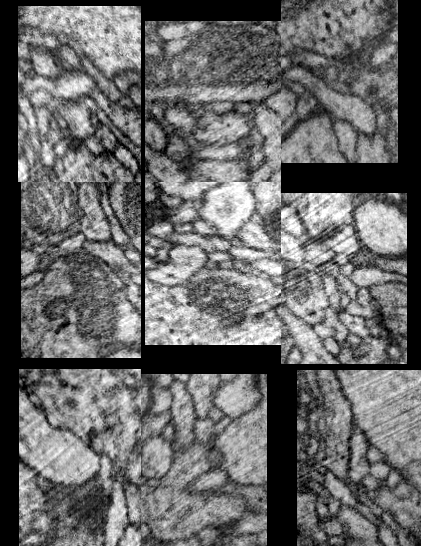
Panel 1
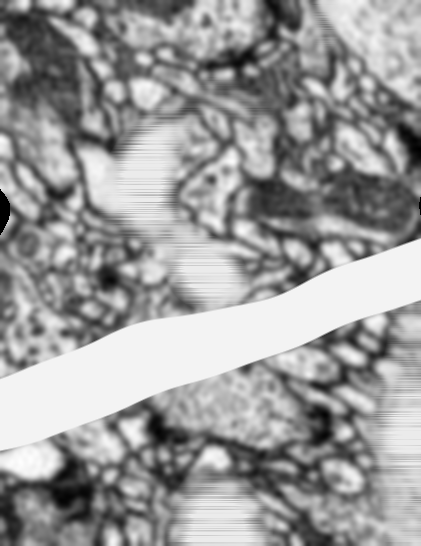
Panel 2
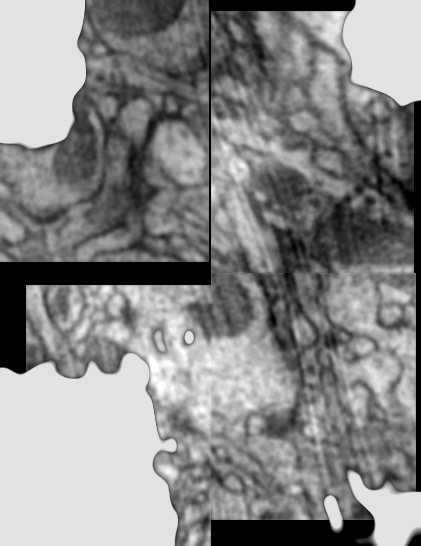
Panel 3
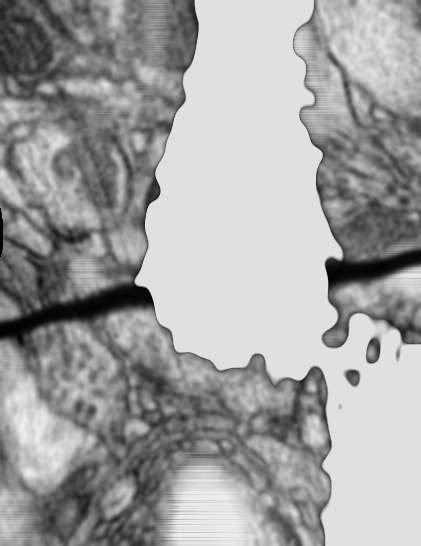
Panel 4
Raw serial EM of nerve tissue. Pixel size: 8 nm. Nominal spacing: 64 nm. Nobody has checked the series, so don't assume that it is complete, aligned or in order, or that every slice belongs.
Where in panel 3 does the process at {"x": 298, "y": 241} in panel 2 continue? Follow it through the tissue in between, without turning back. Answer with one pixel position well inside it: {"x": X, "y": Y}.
{"x": 307, "y": 281}

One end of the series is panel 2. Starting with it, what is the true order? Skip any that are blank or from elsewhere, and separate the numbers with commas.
2, 1, 4, 3

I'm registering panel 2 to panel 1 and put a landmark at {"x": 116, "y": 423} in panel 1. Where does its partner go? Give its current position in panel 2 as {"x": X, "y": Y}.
{"x": 106, "y": 450}

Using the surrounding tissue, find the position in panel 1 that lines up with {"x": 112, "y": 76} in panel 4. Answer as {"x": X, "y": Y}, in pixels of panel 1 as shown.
{"x": 115, "y": 242}

